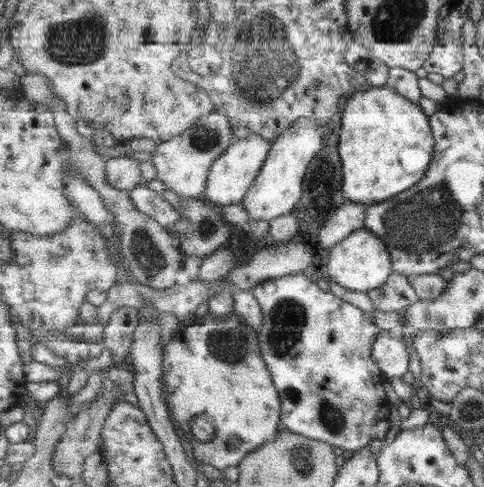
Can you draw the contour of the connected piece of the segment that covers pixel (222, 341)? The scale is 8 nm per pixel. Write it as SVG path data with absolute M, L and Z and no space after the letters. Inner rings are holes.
M233 311L229 317L218 318L208 313L203 322L188 326L177 325L170 334L171 340L164 347L163 373L167 394L166 402L170 418L180 425L187 441L193 445L194 458L220 471L237 467L245 457L256 451L266 441L277 438L282 416L281 393L273 380L273 373L261 356L259 330L246 325ZM198 415L204 415L216 428L214 440L204 443L193 434L192 422Z

